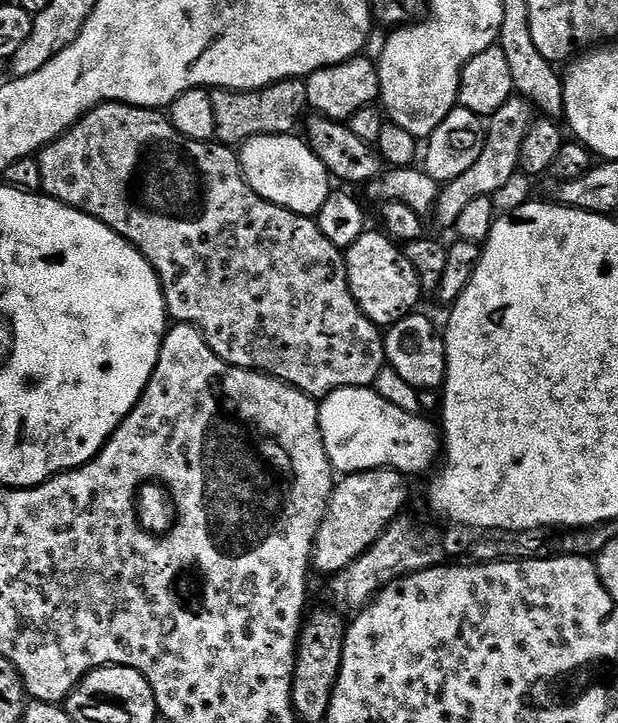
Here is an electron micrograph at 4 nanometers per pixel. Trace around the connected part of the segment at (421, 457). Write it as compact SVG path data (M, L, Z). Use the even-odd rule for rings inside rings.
M375 387L367 388L339 388L331 392L329 396L319 401L320 405L320 429L322 430L322 442L326 446L328 461L333 469L340 474L353 472L369 472L375 468L397 468L405 474L412 472L424 472L432 463L437 463L442 452L442 436L437 425L432 424L431 419L415 412L398 410L390 402L386 402L376 393Z

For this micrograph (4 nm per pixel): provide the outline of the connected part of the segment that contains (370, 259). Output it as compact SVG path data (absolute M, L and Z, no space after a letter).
M365 230L358 242L346 249L344 264L348 267L350 290L358 306L377 326L391 326L406 318L422 297L416 268L410 266L403 251L383 231Z

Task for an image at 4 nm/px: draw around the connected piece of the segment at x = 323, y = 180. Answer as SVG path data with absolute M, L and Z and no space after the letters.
M299 135L255 136L239 145L240 169L248 185L266 198L266 202L282 206L299 216L319 217L322 202L334 191L333 177L318 162L318 154L310 150L307 139Z

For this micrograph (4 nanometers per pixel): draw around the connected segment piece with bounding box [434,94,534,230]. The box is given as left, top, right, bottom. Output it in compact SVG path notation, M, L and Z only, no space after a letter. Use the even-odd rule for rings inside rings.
M514 94L487 121L484 147L475 153L476 161L468 169L465 167L463 171L456 174L461 176L454 177L448 185L445 183L441 187L440 197L436 200L434 217L436 216L437 222L442 227L448 230L455 229L458 214L462 214L462 209L470 202L474 202L474 198L493 197L506 182L510 181L510 178L520 172L522 142L526 138L526 130L530 130L533 119L532 103L525 100L523 96Z

